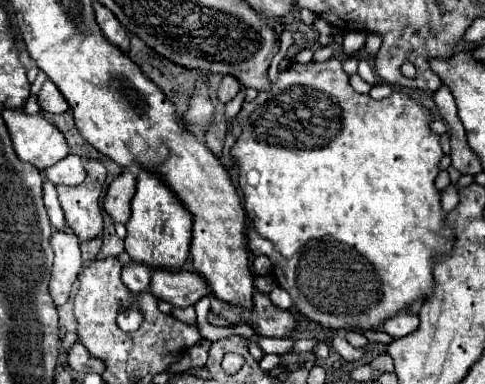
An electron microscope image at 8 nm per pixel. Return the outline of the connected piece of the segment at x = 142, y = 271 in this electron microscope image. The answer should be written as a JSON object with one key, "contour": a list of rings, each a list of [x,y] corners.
{"contour":[[[126,263],[122,269],[122,283],[130,289],[130,293],[140,295],[144,291],[148,291],[150,285],[150,277],[152,277],[152,269],[142,265],[142,263]]]}

